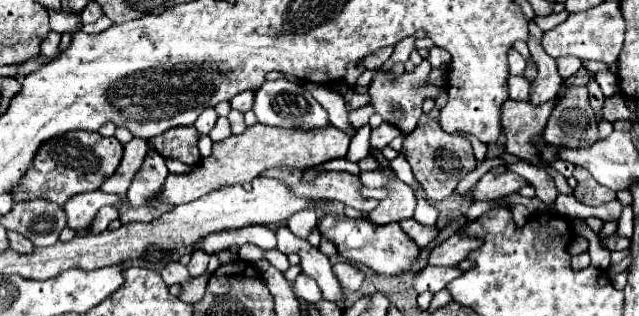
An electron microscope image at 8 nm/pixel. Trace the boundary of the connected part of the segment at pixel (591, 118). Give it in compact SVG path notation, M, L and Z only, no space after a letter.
M570 87L564 99L554 107L544 129L546 145L566 145L582 149L598 141L598 115L590 107L586 87Z

